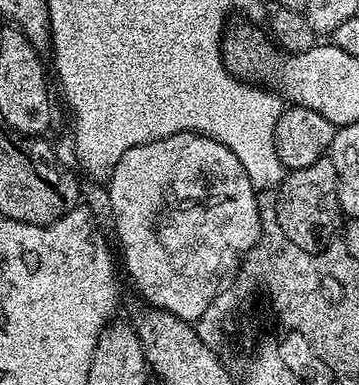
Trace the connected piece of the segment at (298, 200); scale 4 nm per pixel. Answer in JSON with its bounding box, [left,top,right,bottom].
[276,155,342,246]

